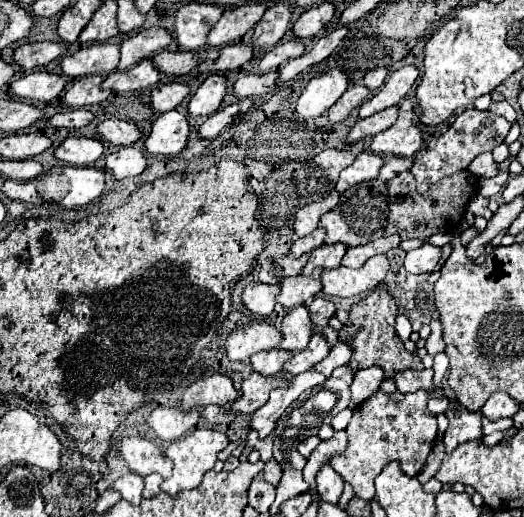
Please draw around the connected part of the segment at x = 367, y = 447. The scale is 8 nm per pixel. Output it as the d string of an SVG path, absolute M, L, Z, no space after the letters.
M420 389L416 393L374 393L362 405L354 409L352 421L346 427L348 447L344 453L330 459L334 471L338 471L348 483L352 483L354 493L364 499L372 499L374 477L390 461L400 461L406 475L418 475L428 459L428 449L436 439L436 415L428 413L428 391Z

